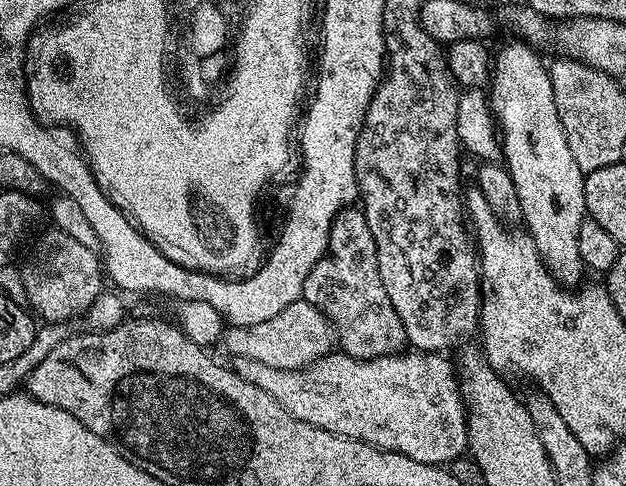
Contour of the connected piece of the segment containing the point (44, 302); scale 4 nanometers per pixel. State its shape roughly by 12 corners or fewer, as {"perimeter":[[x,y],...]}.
{"perimeter":[[52,229],[21,266],[26,305],[67,324],[104,293],[95,250]]}

